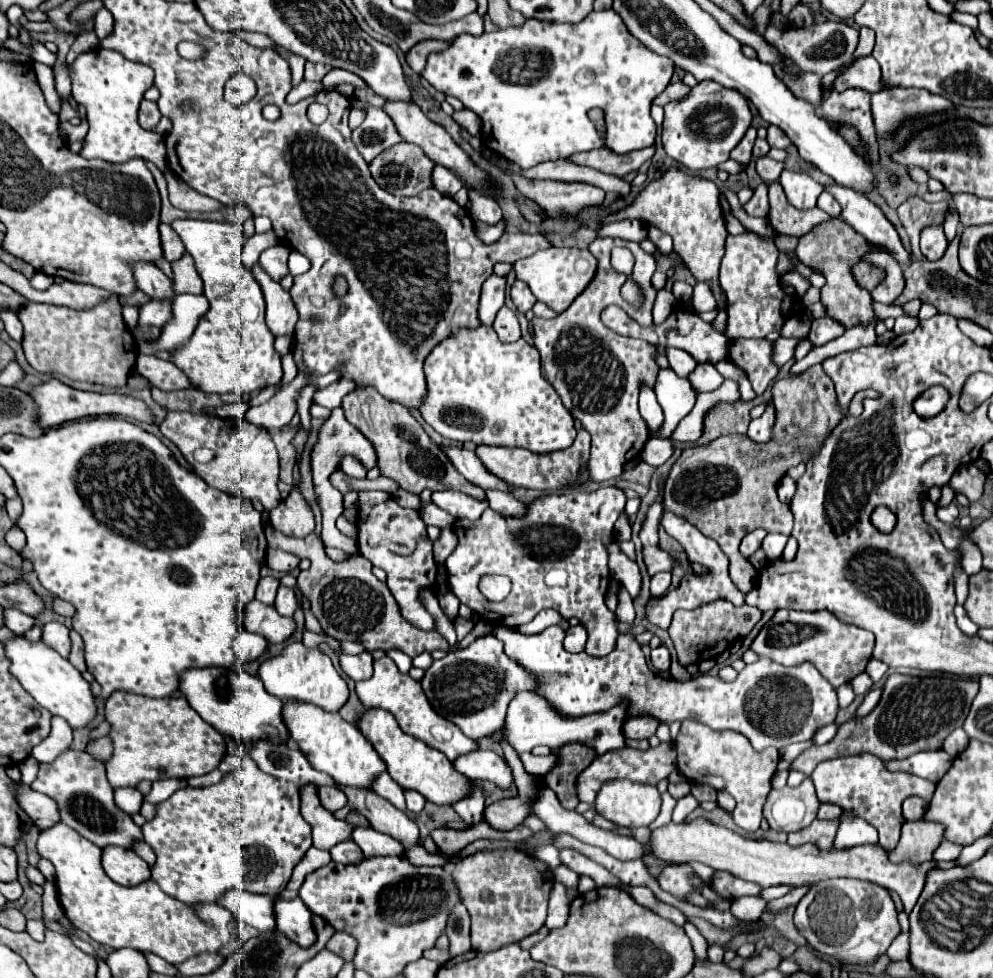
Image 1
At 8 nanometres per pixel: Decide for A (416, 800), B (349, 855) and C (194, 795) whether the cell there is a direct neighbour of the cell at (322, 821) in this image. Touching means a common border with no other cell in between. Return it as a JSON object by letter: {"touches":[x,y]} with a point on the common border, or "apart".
{"A":"apart","B":{"touches":[339,842]},"C":{"touches":[304,818]}}

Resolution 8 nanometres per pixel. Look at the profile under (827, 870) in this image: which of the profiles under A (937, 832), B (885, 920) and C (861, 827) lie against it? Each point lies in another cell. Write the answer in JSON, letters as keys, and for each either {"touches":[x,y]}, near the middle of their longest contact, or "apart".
{"A":{"touches":[907,860]},"B":{"touches":[853,878]},"C":{"touches":[855,846]}}

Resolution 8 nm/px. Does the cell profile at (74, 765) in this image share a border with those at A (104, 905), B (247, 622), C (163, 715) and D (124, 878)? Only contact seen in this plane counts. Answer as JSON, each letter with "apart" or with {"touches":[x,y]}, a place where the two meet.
{"A":{"touches":[81,835]},"B":"apart","C":{"touches":[107,777]},"D":{"touches":[118,846]}}

